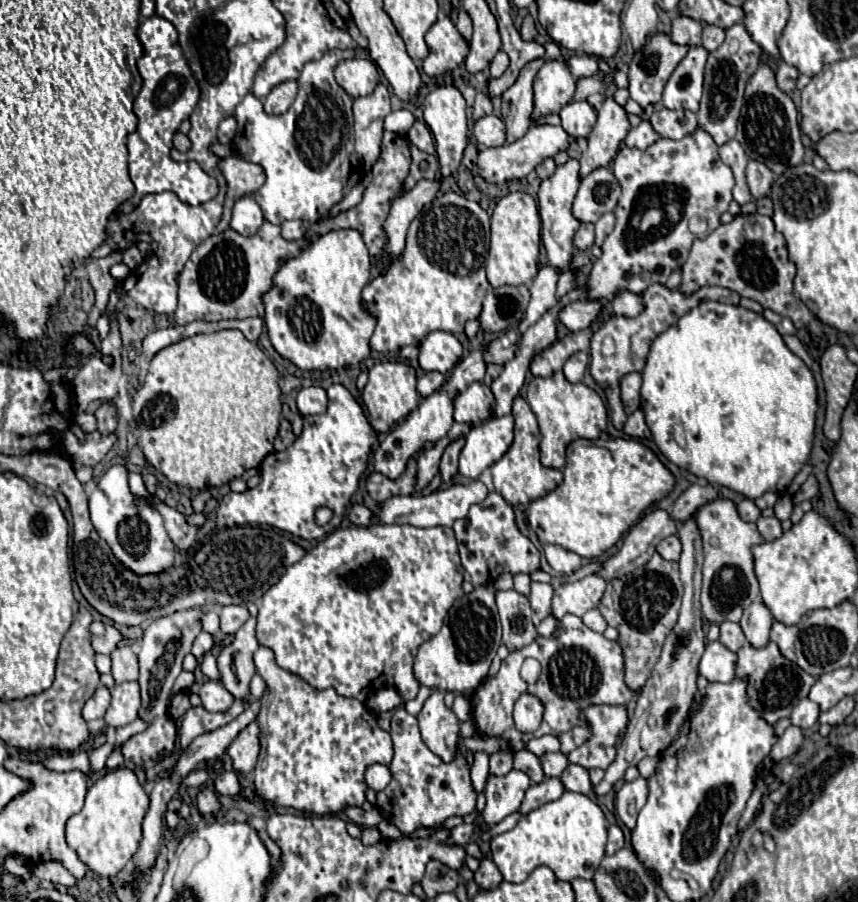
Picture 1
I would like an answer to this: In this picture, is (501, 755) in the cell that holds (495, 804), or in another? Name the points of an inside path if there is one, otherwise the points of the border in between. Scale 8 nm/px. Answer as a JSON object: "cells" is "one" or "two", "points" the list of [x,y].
{"cells":"two","points":[[490,774],[496,776],[505,776],[506,774],[508,774],[508,772],[511,772],[513,769]]}

